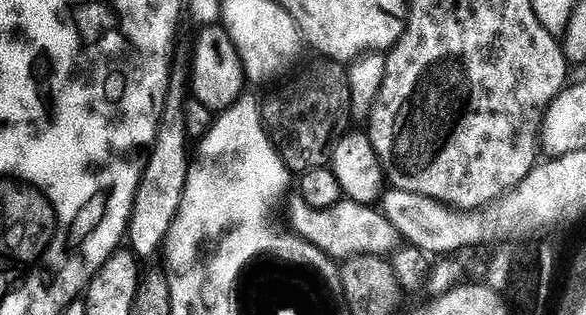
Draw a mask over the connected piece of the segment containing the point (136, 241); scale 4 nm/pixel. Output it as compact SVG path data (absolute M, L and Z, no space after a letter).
M174 68L169 78L169 94L165 96L165 110L161 112L161 126L158 127L157 138L147 153L127 230L128 244L141 259L151 256L157 248L162 248L165 236L179 211L191 164L191 142L185 126L185 103L190 93L191 85L187 80L186 70L184 73L183 70Z

